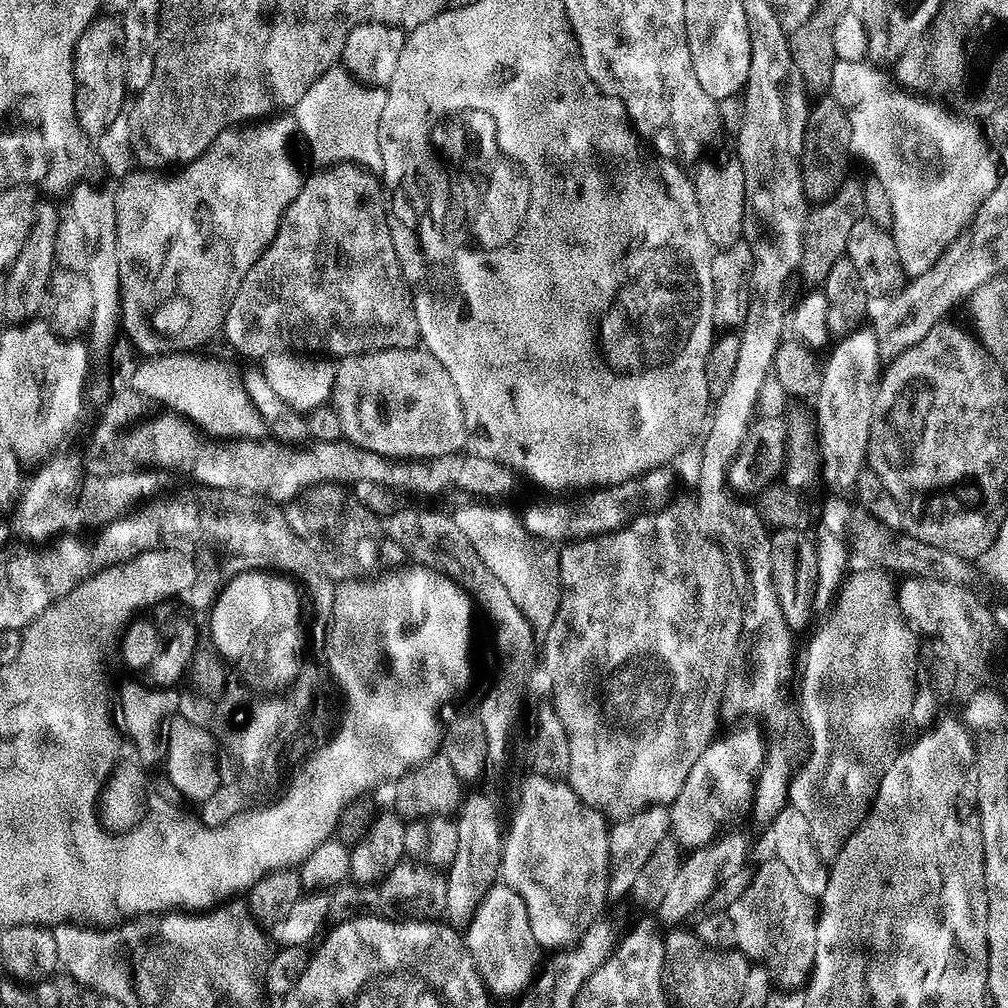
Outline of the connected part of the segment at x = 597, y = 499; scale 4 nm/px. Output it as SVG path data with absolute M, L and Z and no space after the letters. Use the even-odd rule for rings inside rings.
M665 466L650 470L645 476L635 480L627 480L621 484L615 484L609 488L593 488L585 491L577 500L560 500L564 498L552 498L545 504L532 504L524 512L522 517L523 528L540 540L543 540L553 546L563 546L572 543L574 540L585 540L595 536L605 536L611 532L616 532L620 528L627 527L632 521L637 520L642 514L659 512L660 509L669 507L672 491L676 488L676 476L672 473L671 467Z

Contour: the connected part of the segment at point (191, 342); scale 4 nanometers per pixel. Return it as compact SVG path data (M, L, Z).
M276 114L271 118L261 119L251 126L233 126L224 128L214 138L208 149L196 160L187 161L179 170L171 174L157 174L152 170L132 170L119 181L120 189L115 189L116 198L116 230L118 232L118 278L120 279L120 319L122 332L132 339L132 344L145 357L158 356L169 352L200 350L200 347L219 333L224 327L224 315L242 282L246 278L246 270L258 262L262 250L270 246L274 234L280 225L285 210L294 202L302 183L302 175L296 169L292 156L288 153L288 139L297 135L295 119L288 114Z

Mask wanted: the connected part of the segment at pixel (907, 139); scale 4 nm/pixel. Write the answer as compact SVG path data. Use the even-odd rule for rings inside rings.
M837 60L834 70L832 71L832 86L830 94L841 104L844 111L848 113L848 140L852 148L872 167L872 172L876 175L876 180L880 183L879 191L890 202L890 214L892 215L892 223L890 231L892 241L896 247L896 257L900 259L900 267L904 270L905 277L920 276L926 270L930 270L930 266L934 266L936 259L950 247L950 245L959 238L960 233L971 224L976 212L982 206L988 195L992 193L998 179L998 160L994 155L994 148L988 145L988 140L984 137L985 129L975 124L972 120L967 120L964 116L955 116L952 112L947 112L940 104L935 104L932 100L927 100L927 95L913 94L911 91L905 90L901 85L897 84L891 75L888 76L883 67L873 66L871 63L859 60L858 62L846 62L845 60Z

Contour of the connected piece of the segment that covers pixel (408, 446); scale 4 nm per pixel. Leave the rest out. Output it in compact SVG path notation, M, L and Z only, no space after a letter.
M423 346L359 352L356 356L343 357L335 365L332 374L330 407L336 414L343 439L383 456L432 462L435 461L432 460L435 456L447 458L457 455L466 444L460 437L460 432L464 429L464 415L461 413L454 384L450 382L450 376L446 374L438 358L434 358L434 354L430 354Z

